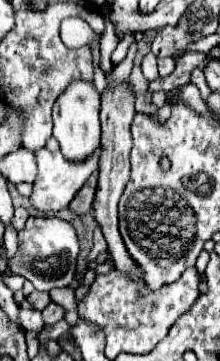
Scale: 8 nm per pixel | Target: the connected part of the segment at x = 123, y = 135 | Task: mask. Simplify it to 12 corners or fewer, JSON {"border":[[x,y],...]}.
{"border":[[133,87],[101,97],[95,221],[117,269],[141,279],[117,229],[129,181]]}

